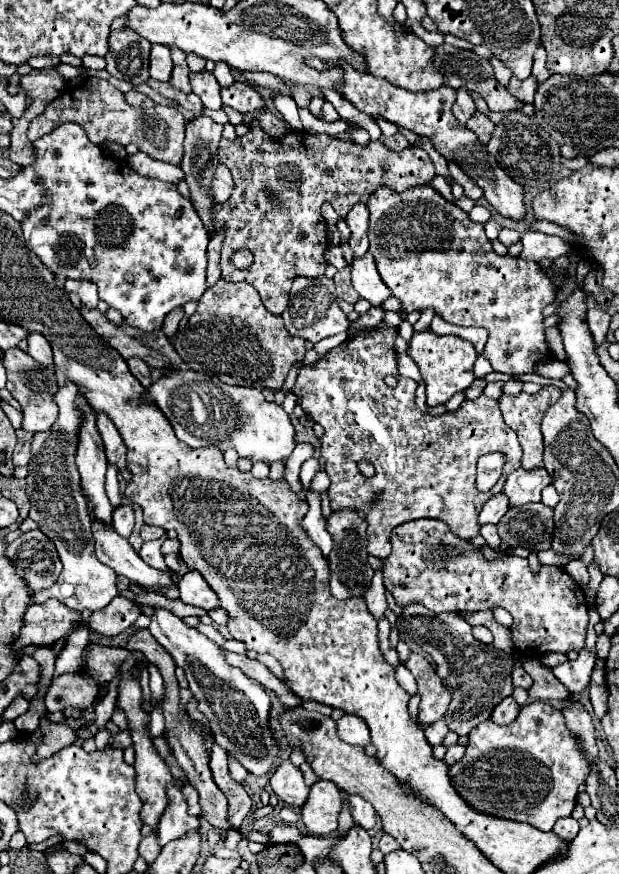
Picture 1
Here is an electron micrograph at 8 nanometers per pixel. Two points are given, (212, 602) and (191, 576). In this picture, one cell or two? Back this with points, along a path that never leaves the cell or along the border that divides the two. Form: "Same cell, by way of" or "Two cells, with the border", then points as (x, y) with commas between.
Same cell, by way of (200, 593)

